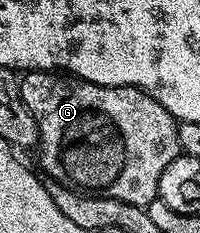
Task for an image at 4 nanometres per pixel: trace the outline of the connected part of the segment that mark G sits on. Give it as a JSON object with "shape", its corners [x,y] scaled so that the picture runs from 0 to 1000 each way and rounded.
{"shape":[[[125,305],[90,352],[110,433],[190,536],[195,730],[225,755],[240,747],[255,781],[355,794],[445,837],[570,845],[570,863],[630,863],[630,880],[725,897],[790,850],[790,777],[810,777],[830,708],[910,652],[885,511],[805,442],[770,433],[770,416],[685,373],[490,365],[280,305]]]}

